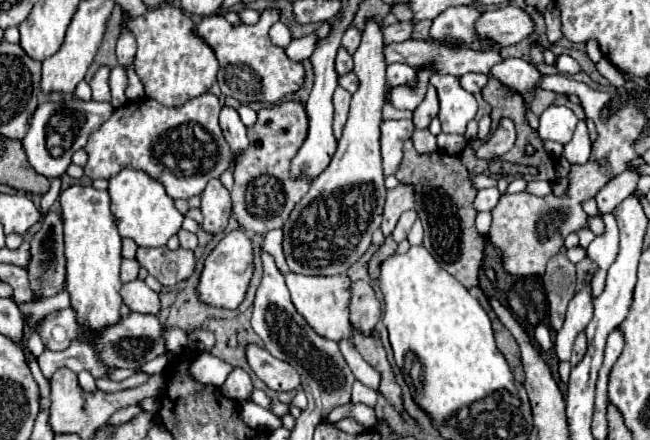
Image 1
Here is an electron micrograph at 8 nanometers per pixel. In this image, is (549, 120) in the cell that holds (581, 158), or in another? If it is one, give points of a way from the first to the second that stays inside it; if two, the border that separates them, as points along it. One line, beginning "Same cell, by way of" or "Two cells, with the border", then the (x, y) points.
Two cells, with the border (564, 146), (566, 146), (572, 140), (579, 120)

